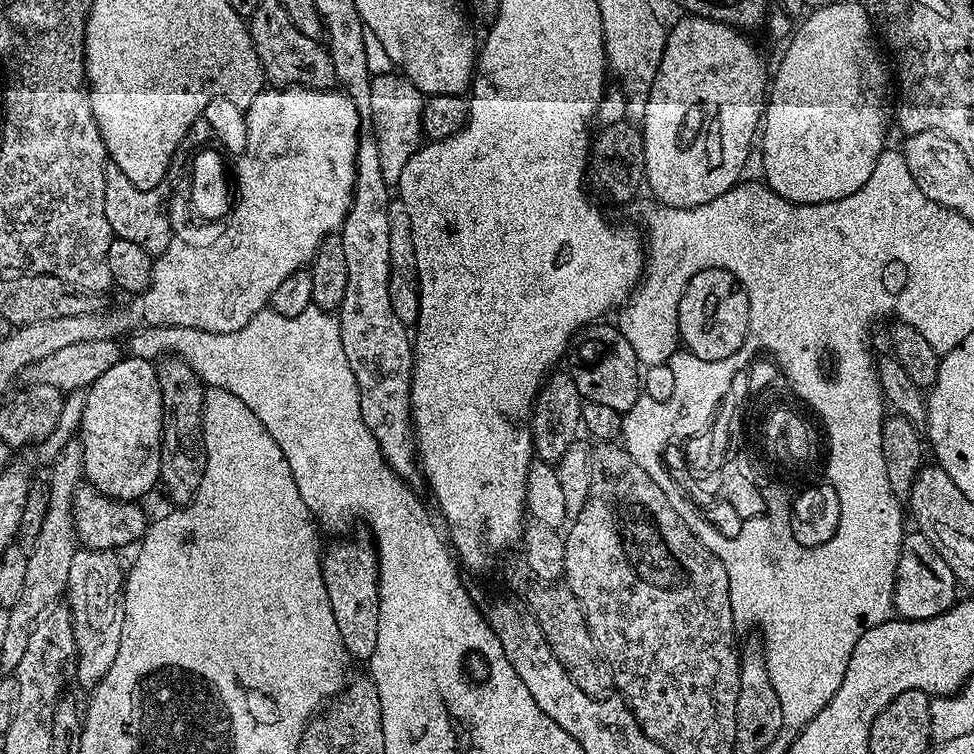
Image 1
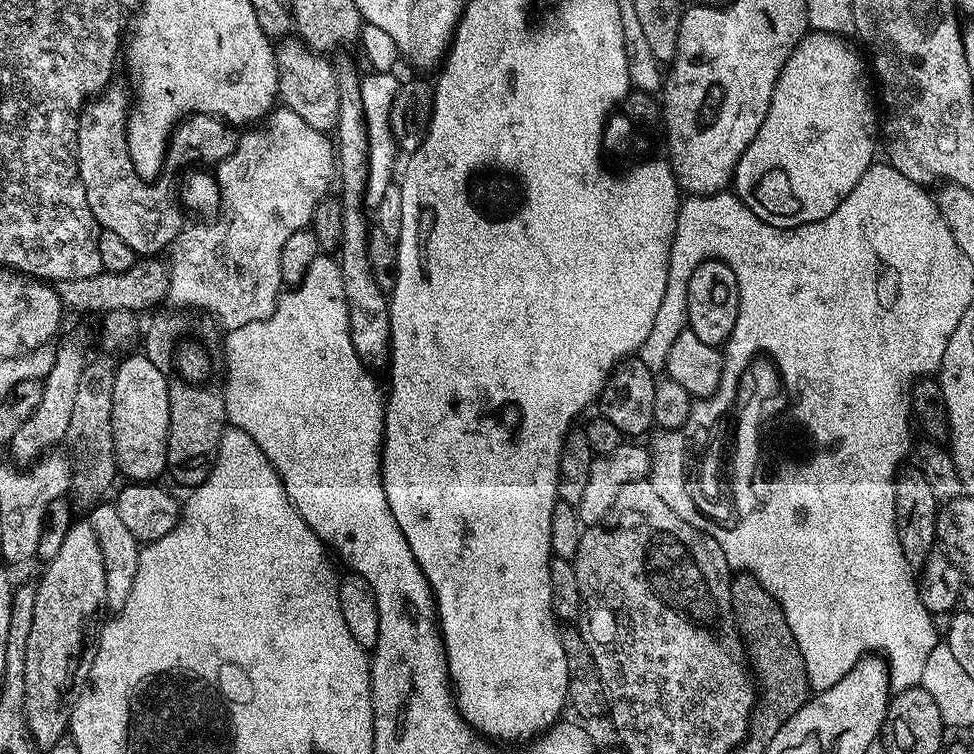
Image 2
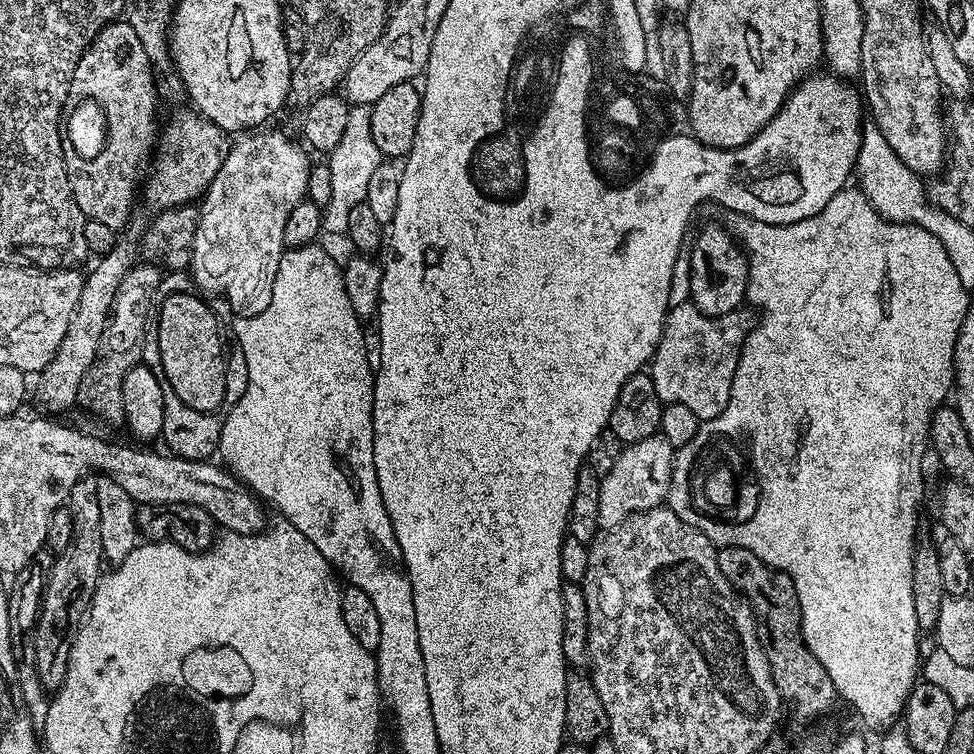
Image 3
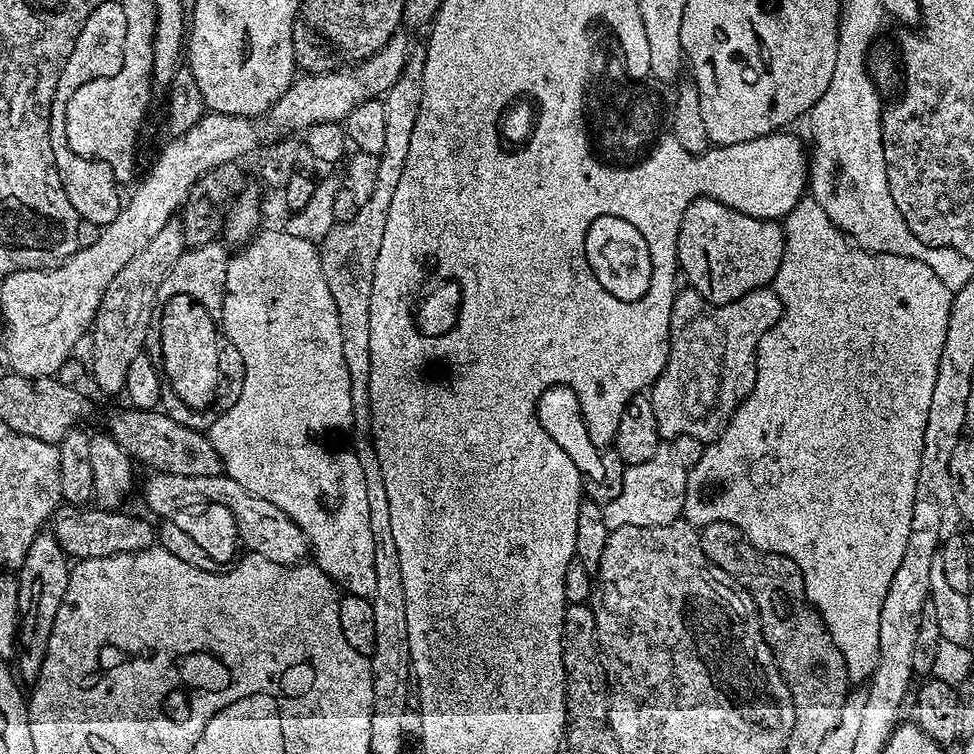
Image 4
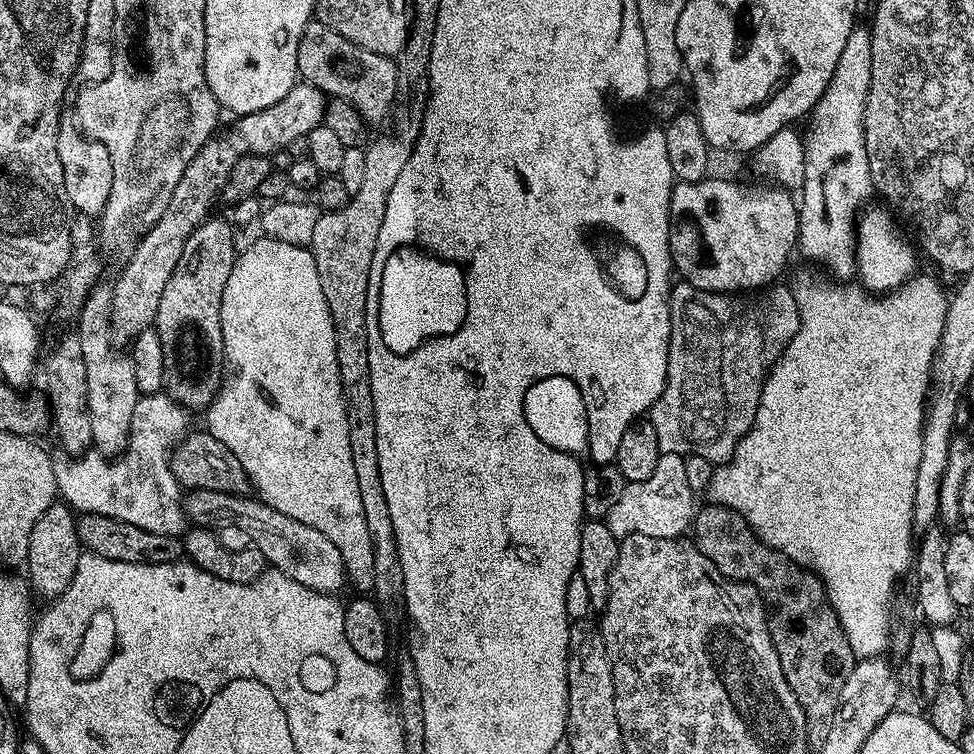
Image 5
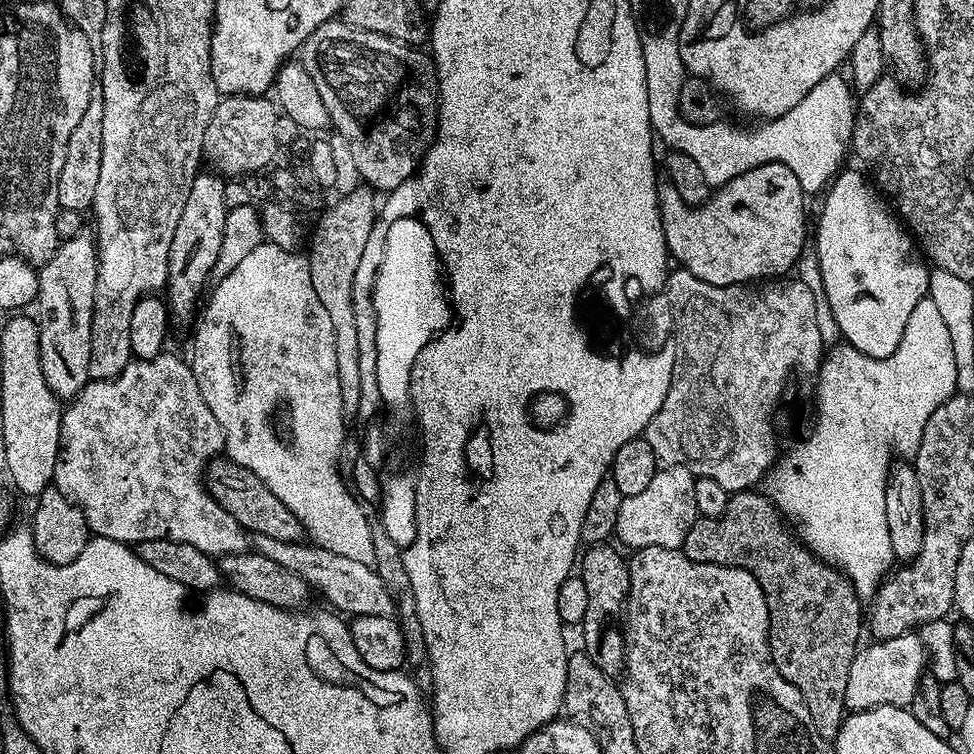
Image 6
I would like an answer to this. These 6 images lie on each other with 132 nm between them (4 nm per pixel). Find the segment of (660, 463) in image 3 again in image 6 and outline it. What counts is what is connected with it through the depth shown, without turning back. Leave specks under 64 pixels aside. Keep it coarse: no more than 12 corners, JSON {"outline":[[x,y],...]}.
{"outline":[[686,466],[625,496],[615,539],[683,549],[698,519]]}

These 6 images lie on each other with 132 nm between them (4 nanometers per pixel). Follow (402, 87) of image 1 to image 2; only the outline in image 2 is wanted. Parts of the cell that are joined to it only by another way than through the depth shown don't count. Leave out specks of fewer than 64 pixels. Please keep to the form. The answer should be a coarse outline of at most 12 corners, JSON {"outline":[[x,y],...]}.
{"outline":[[370,23],[358,38],[378,72],[361,79],[368,133],[365,203],[394,184],[392,107],[402,84],[394,40]]}

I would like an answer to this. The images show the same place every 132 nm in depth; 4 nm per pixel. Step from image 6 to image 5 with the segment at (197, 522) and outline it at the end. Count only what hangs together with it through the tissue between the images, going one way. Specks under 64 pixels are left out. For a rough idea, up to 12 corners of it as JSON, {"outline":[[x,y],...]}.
{"outline":[[141,395],[128,444],[53,459],[59,499],[154,534],[185,531],[170,450],[187,407]]}

